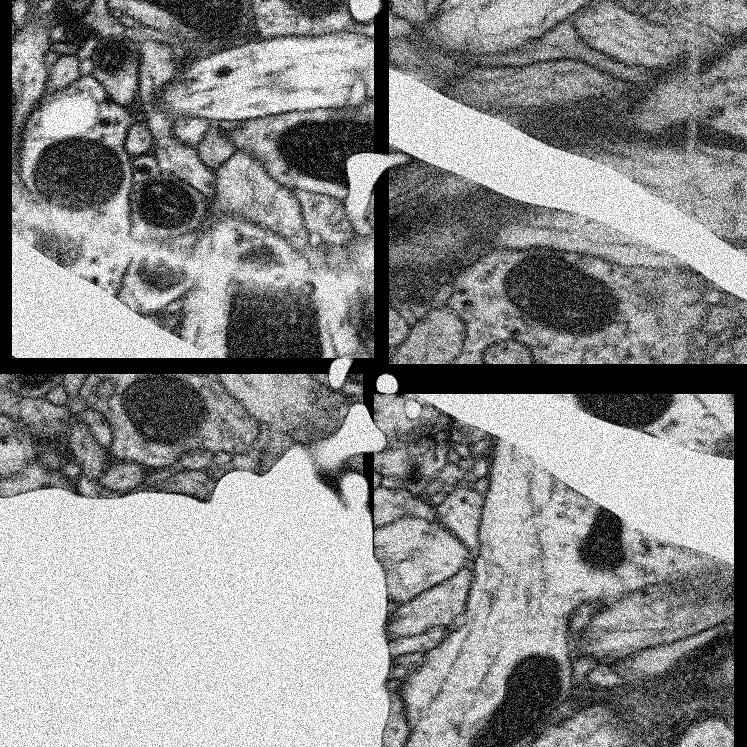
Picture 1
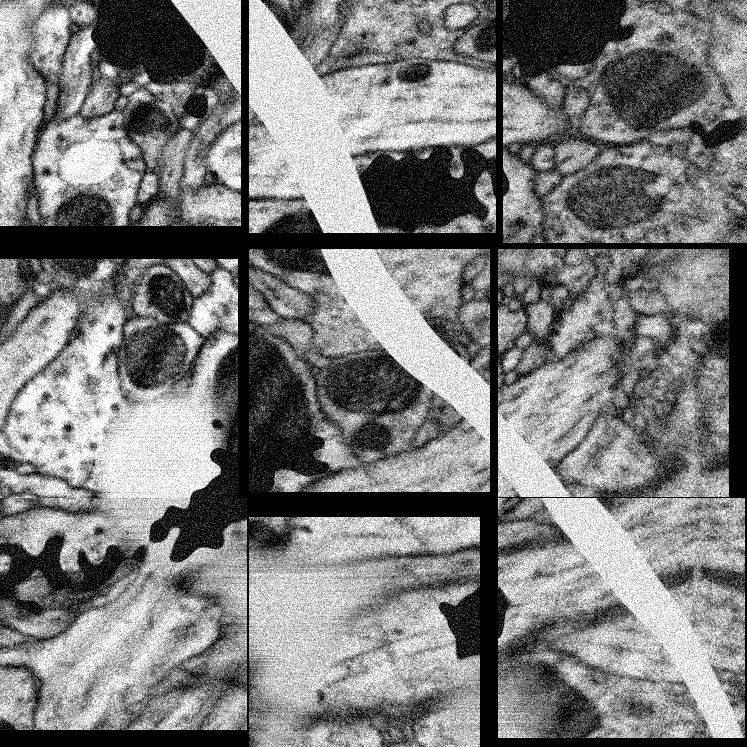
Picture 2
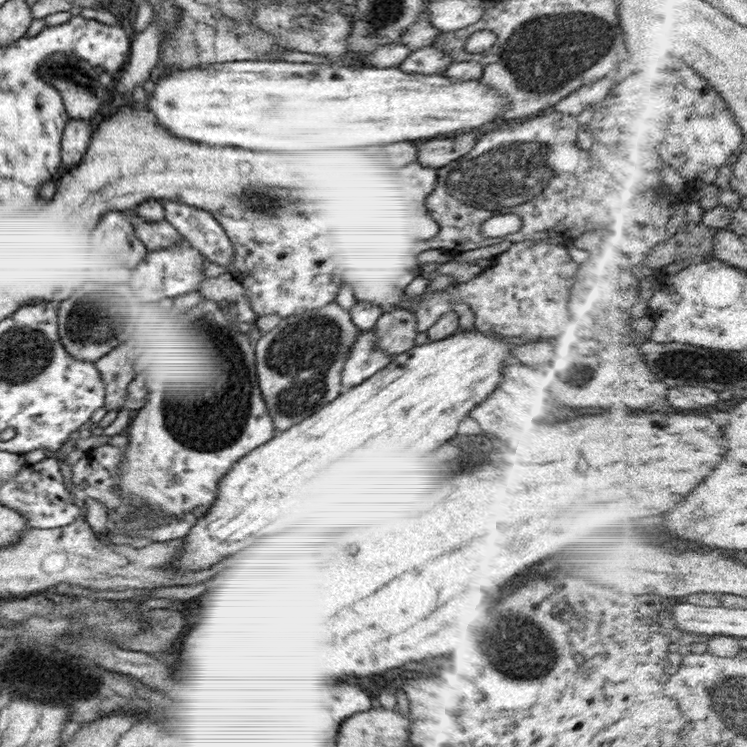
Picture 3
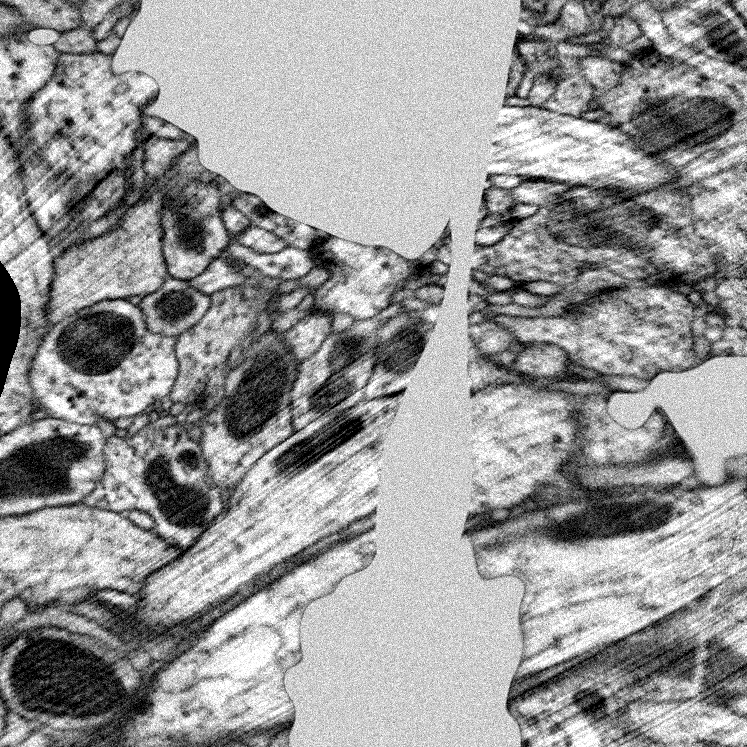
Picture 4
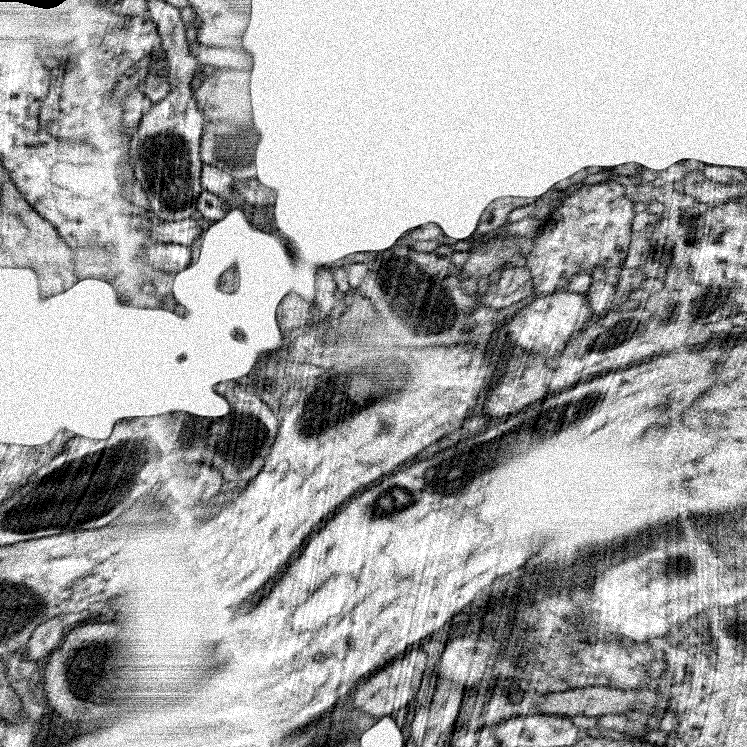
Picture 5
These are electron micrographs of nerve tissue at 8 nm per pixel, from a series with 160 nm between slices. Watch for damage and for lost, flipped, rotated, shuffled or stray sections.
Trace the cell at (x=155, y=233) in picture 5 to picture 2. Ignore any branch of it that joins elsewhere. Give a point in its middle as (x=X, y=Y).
(x=226, y=308)

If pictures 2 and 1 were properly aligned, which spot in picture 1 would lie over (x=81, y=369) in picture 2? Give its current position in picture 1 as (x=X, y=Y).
(x=91, y=272)

